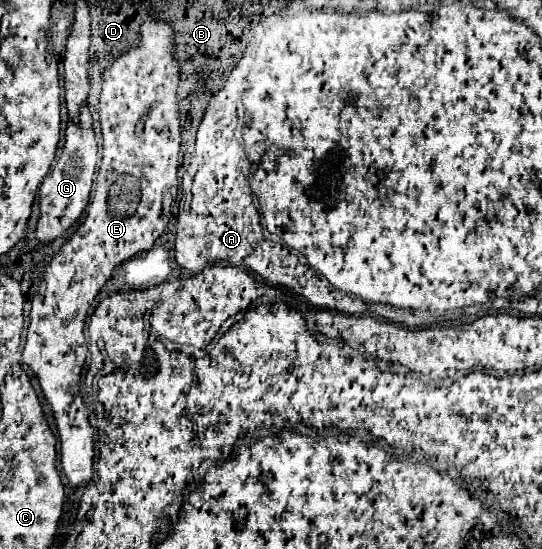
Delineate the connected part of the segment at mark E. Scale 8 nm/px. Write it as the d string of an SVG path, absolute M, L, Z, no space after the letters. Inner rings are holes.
M150 17L144 19L144 25L142 25L142 41L138 47L130 49L126 55L118 57L114 61L114 65L104 73L104 83L102 83L102 93L100 93L100 125L102 125L102 159L100 159L100 169L98 169L98 177L96 177L96 191L94 191L94 197L92 197L92 203L88 205L88 215L86 215L86 221L78 227L78 231L66 241L66 245L60 249L60 253L48 263L46 267L46 273L44 273L44 279L32 299L32 311L30 311L30 327L28 327L28 333L26 333L26 345L24 345L24 351L22 351L22 361L34 371L34 375L38 377L40 381L40 387L44 391L44 397L46 401L50 403L52 411L54 411L54 417L56 417L56 427L58 427L58 433L60 433L60 441L62 441L62 471L64 475L68 477L70 485L78 487L82 483L86 483L86 479L92 477L92 457L94 457L94 449L92 449L92 427L88 423L88 411L86 407L82 405L82 399L80 399L80 373L82 373L82 367L86 363L86 355L88 355L88 345L86 345L86 339L84 339L84 326L86 321L86 315L92 307L92 301L94 297L98 295L98 291L104 287L104 283L110 279L112 271L126 259L142 253L142 251L150 251L154 241L164 233L164 229L168 227L170 223L170 215L172 215L172 203L176 199L176 187L178 187L178 151L180 151L180 119L178 119L178 103L176 103L176 87L178 87L178 63L174 63L174 55L172 55L172 31L166 23L156 23L152 21ZM60 257L68 259L66 265L70 265L70 269L64 269L60 265Z

